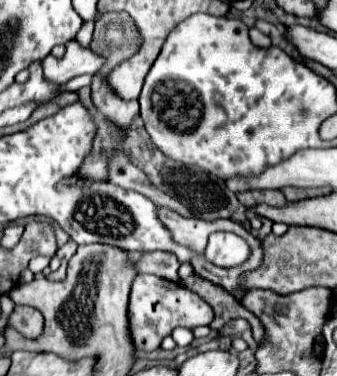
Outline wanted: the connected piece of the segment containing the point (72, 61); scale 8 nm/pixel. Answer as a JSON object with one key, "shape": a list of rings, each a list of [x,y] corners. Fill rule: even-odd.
{"shape":[[[77,40],[65,44],[65,56],[55,58],[47,56],[43,60],[43,76],[47,82],[65,84],[79,74],[95,74],[103,66],[103,58],[93,54],[89,48],[83,48]]]}

